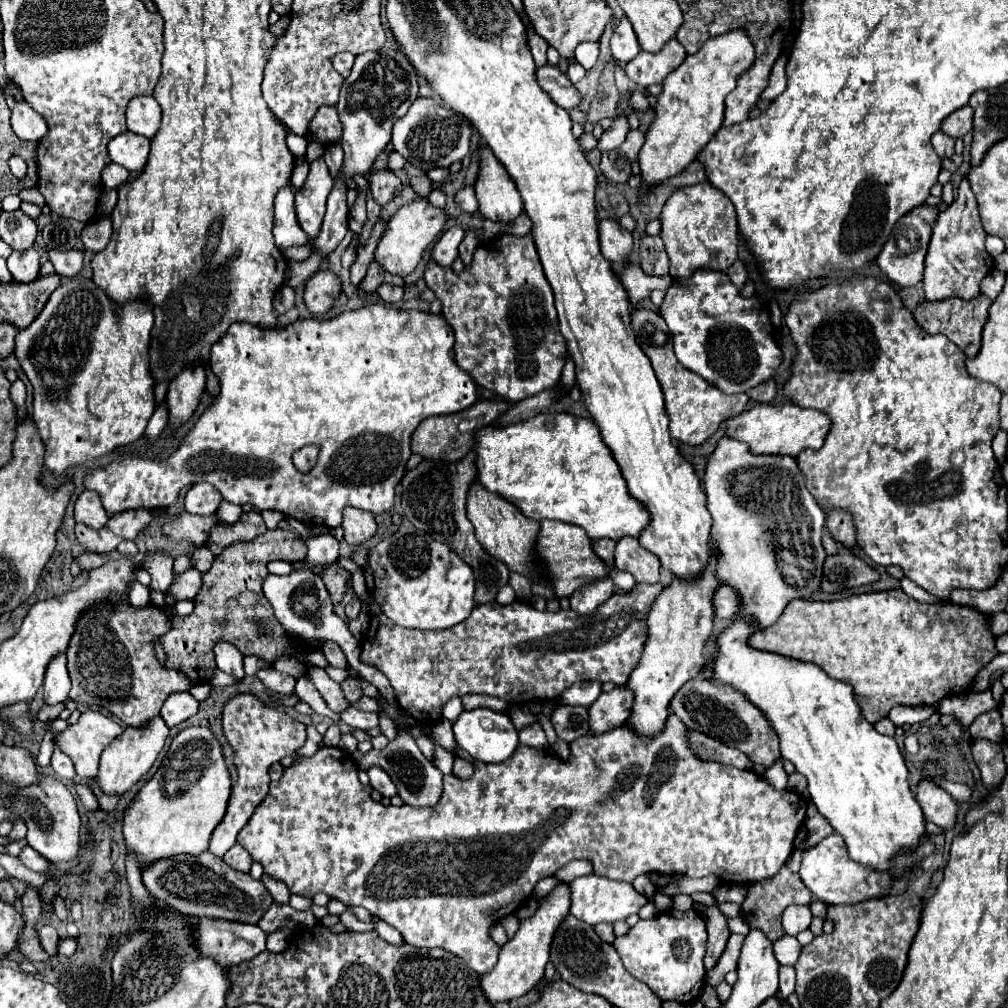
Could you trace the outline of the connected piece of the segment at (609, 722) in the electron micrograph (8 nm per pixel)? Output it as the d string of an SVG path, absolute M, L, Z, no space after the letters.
M626 686L602 692L590 706L592 734L602 734L616 726L622 726L628 720L628 716L632 716L632 704L634 694Z

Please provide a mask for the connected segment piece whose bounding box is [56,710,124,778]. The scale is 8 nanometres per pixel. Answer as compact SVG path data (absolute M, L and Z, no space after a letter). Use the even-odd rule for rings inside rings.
M84 712L80 716L80 720L72 726L68 726L64 732L60 732L60 736L56 738L56 744L60 746L60 750L70 756L70 760L74 762L76 774L80 778L96 778L98 776L98 764L100 764L100 754L104 752L104 748L116 738L120 736L124 728L120 724L116 724L112 718L100 714L100 712Z

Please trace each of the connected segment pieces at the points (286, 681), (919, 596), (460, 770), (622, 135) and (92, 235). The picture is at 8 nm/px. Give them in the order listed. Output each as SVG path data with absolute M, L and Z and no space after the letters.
M268 668L268 670L258 670L256 676L260 678L260 682L270 688L272 692L276 694L282 694L282 696L290 696L294 692L294 678L292 676L286 676L282 672L278 672L276 668Z
M902 578L902 580L900 580L900 586L902 586L902 590L904 590L910 598L914 598L914 600L918 600L918 602L938 602L938 598L930 596L928 592L924 592L918 584L914 584L914 582L908 580L908 578Z
M456 758L456 762L454 762L454 774L458 778L470 778L472 776L472 764L468 760L464 760L464 758Z
M626 112L618 114L612 122L612 126L608 130L604 130L602 138L598 140L598 150L614 150L618 148L624 140L626 140L626 134L628 134L630 126L628 126L628 120L626 120Z
M110 218L90 222L82 230L84 248L92 250L92 252L100 252L108 244L110 238L112 238L112 222L110 222Z

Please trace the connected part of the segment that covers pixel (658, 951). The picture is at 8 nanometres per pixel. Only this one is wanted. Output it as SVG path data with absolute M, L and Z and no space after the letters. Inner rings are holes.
M668 910L658 914L652 920L640 920L634 928L630 928L630 932L626 936L620 936L614 940L614 948L622 958L624 968L640 982L644 982L656 996L660 996L660 1000L676 1000L682 1004L694 1002L700 994L700 988L704 984L704 964L702 958L706 954L706 922L704 918L696 912L696 910L688 910L688 912L680 912L680 910Z

